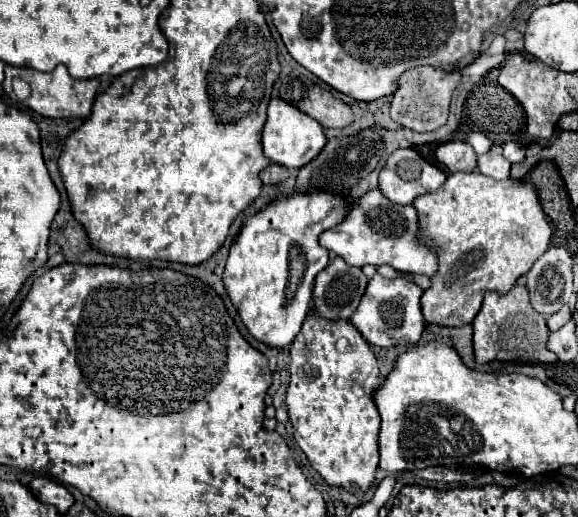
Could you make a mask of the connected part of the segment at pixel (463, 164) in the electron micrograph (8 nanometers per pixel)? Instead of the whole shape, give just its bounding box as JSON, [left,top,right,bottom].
[435,141,477,173]

